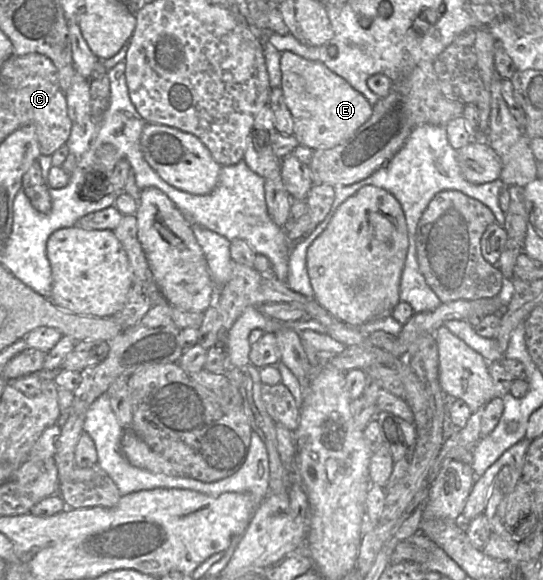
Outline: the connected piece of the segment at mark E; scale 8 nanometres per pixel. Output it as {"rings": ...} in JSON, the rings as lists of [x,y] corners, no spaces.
{"rings":[[[286,50],[280,54],[280,68],[281,89],[293,118],[293,135],[299,144],[312,150],[333,148],[371,117],[373,106],[368,100],[322,62]]]}

